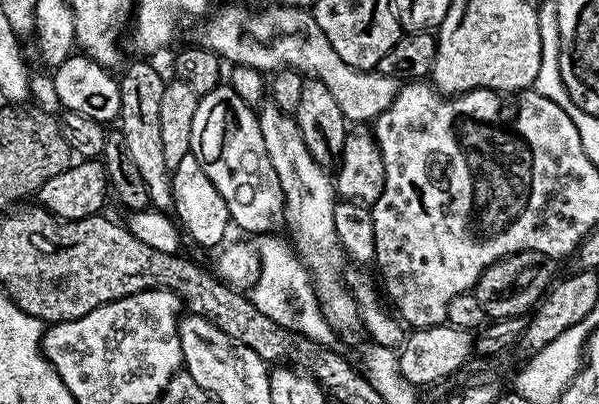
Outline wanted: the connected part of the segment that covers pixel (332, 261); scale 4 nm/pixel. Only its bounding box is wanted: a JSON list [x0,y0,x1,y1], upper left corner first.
[258,103,361,334]

